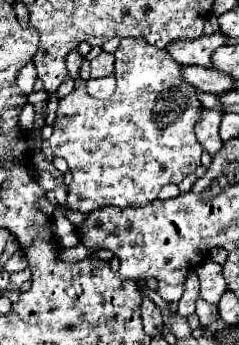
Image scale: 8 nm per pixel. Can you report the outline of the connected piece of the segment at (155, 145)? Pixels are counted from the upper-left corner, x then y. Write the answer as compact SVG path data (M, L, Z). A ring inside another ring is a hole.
M121 38L115 50L115 94L105 100L95 100L85 90L73 90L59 102L53 122L53 134L49 138L55 156L61 156L71 172L73 182L69 186L67 204L71 210L83 214L101 206L145 206L153 202L165 184L181 184L181 180L197 170L201 164L201 144L195 138L195 124L201 116L201 102L197 88L189 86L181 76L181 66L169 56L167 50L159 50L145 42L145 38Z

